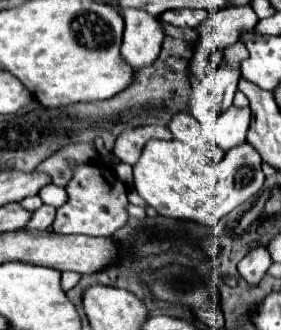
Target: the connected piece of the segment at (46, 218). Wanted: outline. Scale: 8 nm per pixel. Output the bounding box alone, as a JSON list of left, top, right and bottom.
[23,205,55,231]

